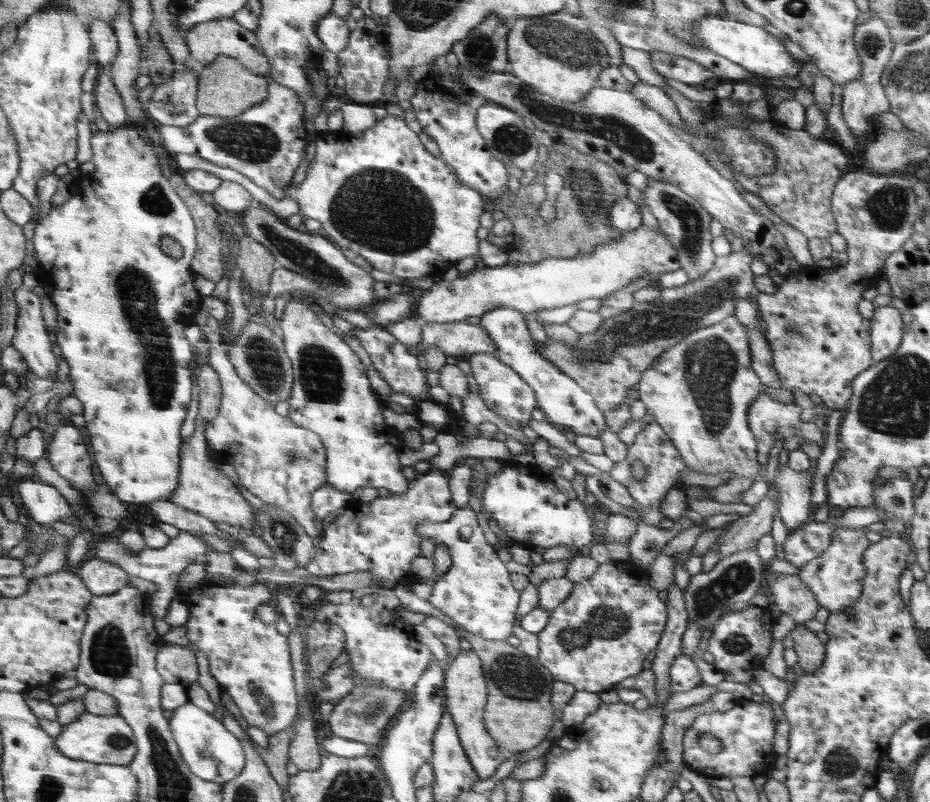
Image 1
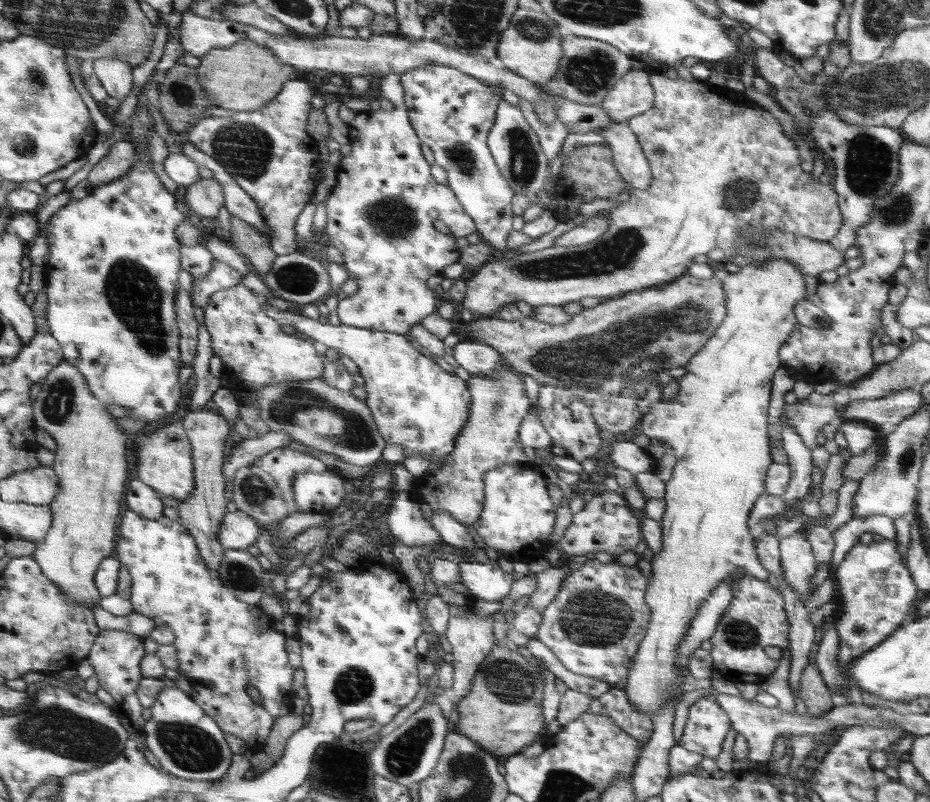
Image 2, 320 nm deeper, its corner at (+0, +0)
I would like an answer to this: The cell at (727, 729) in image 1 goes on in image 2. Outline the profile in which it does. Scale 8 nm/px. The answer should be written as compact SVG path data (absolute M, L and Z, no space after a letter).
M706 694L689 707L688 721L677 747L716 760L722 752L730 722L715 696Z

